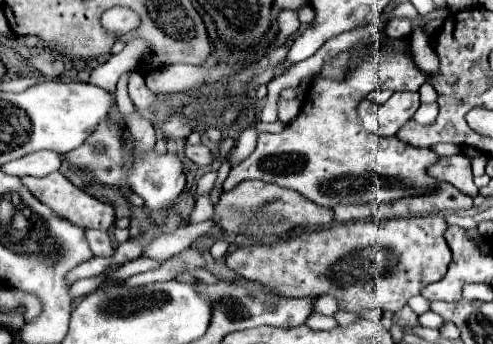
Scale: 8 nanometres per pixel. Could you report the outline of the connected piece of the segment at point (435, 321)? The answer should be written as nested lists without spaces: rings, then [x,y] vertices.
[[[427,312],[419,316],[419,324],[427,326],[427,328],[443,328],[443,324],[447,324],[447,320],[443,320],[439,314],[435,312]]]

